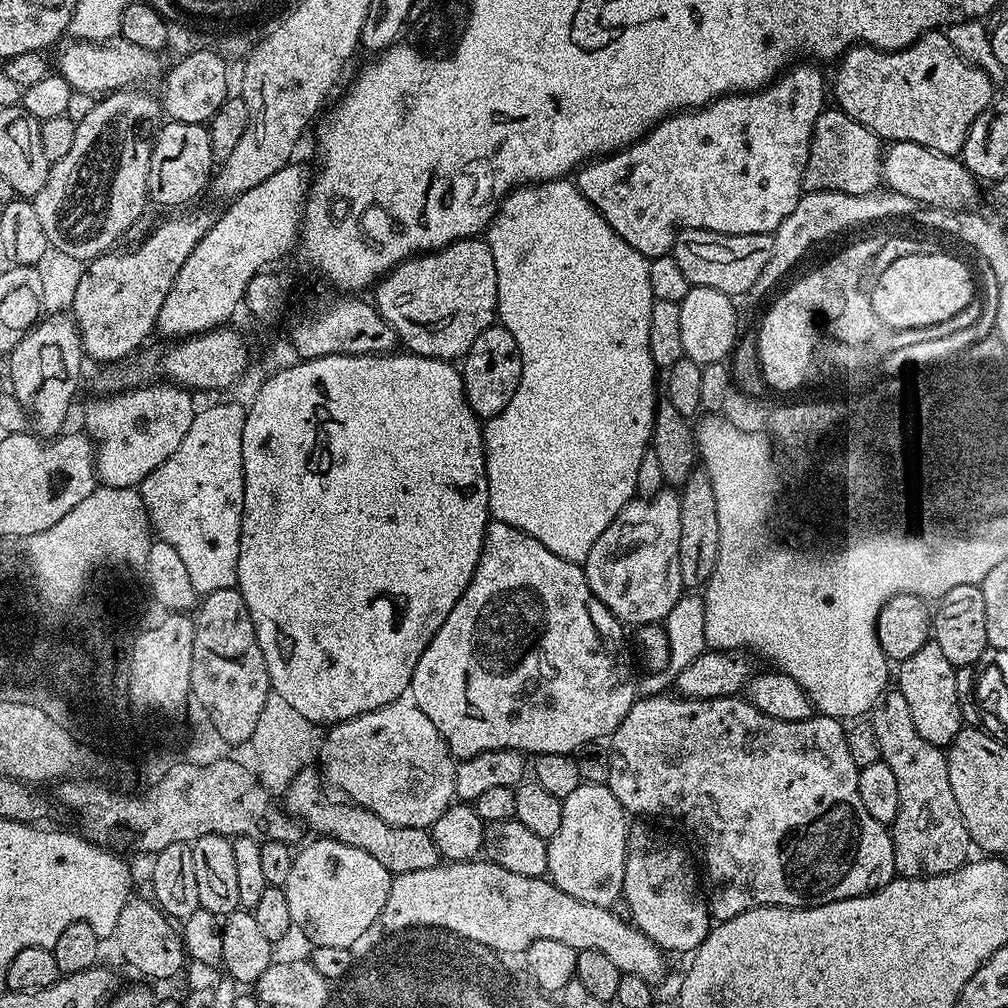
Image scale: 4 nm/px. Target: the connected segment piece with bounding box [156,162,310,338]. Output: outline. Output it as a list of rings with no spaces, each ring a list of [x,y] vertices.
[[[290,162],[278,174],[270,174],[266,182],[258,182],[258,186],[235,197],[229,203],[232,205],[213,219],[210,230],[190,250],[190,258],[178,270],[170,294],[166,294],[162,310],[158,310],[158,332],[172,336],[168,338],[187,338],[227,325],[236,307],[241,307],[244,292],[256,274],[297,247],[310,172],[296,163]]]

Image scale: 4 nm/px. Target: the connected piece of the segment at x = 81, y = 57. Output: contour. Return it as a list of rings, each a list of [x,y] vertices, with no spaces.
[[[116,38],[111,42],[73,39],[71,43],[60,52],[58,72],[64,76],[71,88],[78,92],[111,94],[139,85],[136,84],[139,80],[154,75],[160,68],[161,57],[150,50],[142,50],[142,46],[134,46],[134,42]]]

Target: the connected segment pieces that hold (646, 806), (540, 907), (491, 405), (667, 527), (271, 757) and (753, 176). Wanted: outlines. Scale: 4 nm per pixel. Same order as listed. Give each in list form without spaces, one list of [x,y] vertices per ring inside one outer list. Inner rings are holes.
[[[672,696],[637,699],[626,718],[622,718],[610,737],[610,778],[607,786],[614,798],[618,798],[625,812],[633,817],[669,816],[670,819],[677,820],[700,843],[700,848],[704,851],[704,872],[708,875],[706,900],[713,921],[729,920],[751,908],[813,908],[846,898],[869,896],[871,892],[876,892],[891,880],[897,879],[892,833],[885,825],[874,822],[870,814],[866,814],[866,806],[862,806],[862,798],[858,798],[860,769],[856,768],[850,758],[848,734],[841,721],[833,716],[816,714],[810,720],[782,722],[778,718],[762,714],[762,710],[755,708],[746,698],[719,696],[716,700],[686,700]]]
[[[484,858],[441,862],[430,870],[393,875],[390,894],[379,923],[388,932],[407,928],[444,929],[466,941],[480,942],[494,951],[525,953],[538,938],[550,938],[576,949],[606,954],[620,973],[637,976],[656,986],[664,976],[665,953],[627,919],[619,920],[612,908],[570,898],[551,879],[513,874]]]
[[[497,322],[491,324],[478,338],[474,338],[474,346],[462,358],[462,375],[464,378],[464,397],[472,407],[475,416],[481,421],[502,414],[514,398],[514,390],[518,390],[518,382],[522,378],[522,358],[518,350],[518,342],[514,342],[514,334]]]
[[[665,490],[649,496],[647,498],[633,498],[629,500],[622,511],[614,518],[614,522],[610,522],[610,526],[606,526],[606,530],[602,530],[602,538],[598,538],[598,542],[594,542],[594,546],[590,550],[590,554],[582,565],[584,570],[584,577],[588,583],[588,588],[592,591],[593,601],[597,605],[600,604],[605,608],[609,617],[615,618],[620,621],[621,625],[628,626],[641,626],[647,624],[656,624],[657,622],[664,622],[670,610],[674,609],[676,603],[679,602],[684,584],[682,582],[682,575],[679,573],[679,534],[682,532],[679,526],[679,506],[680,497],[675,491]]]
[[[270,690],[266,702],[263,703],[261,714],[258,714],[254,732],[246,742],[233,749],[232,759],[238,762],[241,771],[252,776],[253,784],[256,784],[260,791],[264,792],[264,796],[268,797],[268,804],[274,809],[282,810],[287,816],[294,818],[299,815],[299,807],[294,806],[294,795],[297,793],[299,795],[300,778],[303,776],[315,777],[319,789],[318,798],[324,805],[331,804],[343,809],[370,810],[368,804],[352,796],[344,785],[332,780],[328,767],[324,763],[309,764],[319,757],[323,737],[321,725],[303,718],[294,710],[290,702],[286,702],[282,694]]]
[[[800,62],[789,67],[787,71],[776,77],[759,92],[742,92],[731,96],[721,96],[704,108],[685,110],[668,116],[661,124],[656,124],[647,134],[636,143],[622,148],[618,152],[605,154],[599,158],[587,161],[575,173],[574,183],[581,194],[593,204],[602,218],[634,250],[638,250],[646,257],[666,256],[672,251],[672,243],[676,240],[676,233],[686,228],[701,228],[711,232],[725,232],[726,234],[758,234],[759,232],[775,233],[776,228],[798,206],[804,187],[804,171],[810,154],[810,142],[814,134],[814,122],[818,122],[821,112],[825,111],[824,104],[824,76],[811,63]]]

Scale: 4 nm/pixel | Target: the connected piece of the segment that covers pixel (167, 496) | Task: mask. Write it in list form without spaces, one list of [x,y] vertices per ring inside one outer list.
[[[212,404],[196,413],[178,450],[139,484],[151,531],[178,550],[197,594],[236,587],[244,509],[242,426],[246,408]]]

